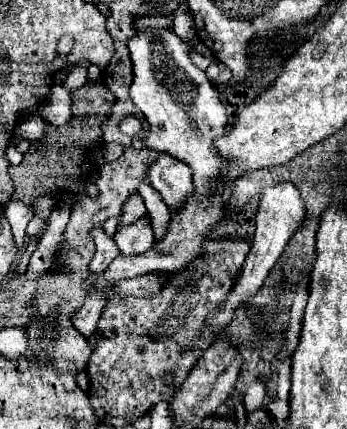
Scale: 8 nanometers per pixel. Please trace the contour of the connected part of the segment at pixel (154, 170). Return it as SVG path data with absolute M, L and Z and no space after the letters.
M161 153L151 165L149 181L161 193L167 207L171 207L173 211L183 209L183 203L195 191L189 165L177 161L175 157L169 157L167 153Z

